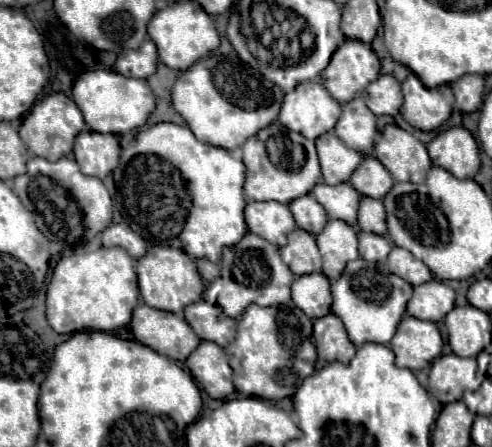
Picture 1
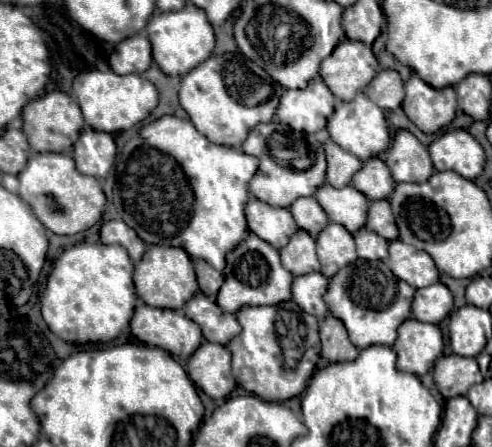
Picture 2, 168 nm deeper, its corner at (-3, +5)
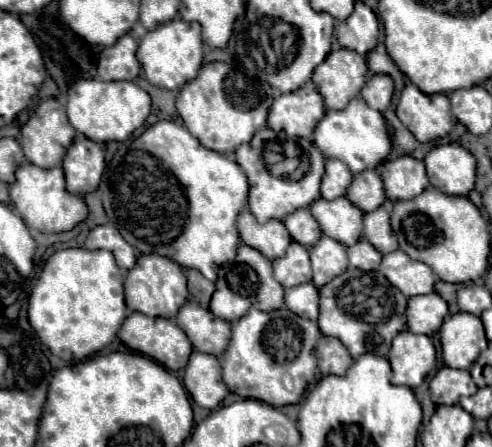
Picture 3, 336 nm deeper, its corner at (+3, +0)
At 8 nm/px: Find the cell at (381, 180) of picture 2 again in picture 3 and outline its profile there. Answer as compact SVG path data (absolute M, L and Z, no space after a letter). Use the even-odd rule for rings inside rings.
M366 170L362 174L356 174L346 198L354 204L360 206L360 210L376 210L376 206L382 206L386 200L384 186L380 182L380 176L376 170Z

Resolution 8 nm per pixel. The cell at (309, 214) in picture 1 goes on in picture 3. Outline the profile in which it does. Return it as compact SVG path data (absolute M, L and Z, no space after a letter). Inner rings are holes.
M300 208L300 210L292 212L290 216L286 216L284 218L284 226L290 232L292 240L300 242L306 248L314 246L320 240L320 236L322 236L318 222L312 218L308 208Z

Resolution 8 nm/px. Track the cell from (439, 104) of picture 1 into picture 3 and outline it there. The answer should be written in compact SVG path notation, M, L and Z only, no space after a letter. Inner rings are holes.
M406 82L396 106L400 122L416 136L418 142L444 138L454 128L450 102L446 94L424 94L412 82Z

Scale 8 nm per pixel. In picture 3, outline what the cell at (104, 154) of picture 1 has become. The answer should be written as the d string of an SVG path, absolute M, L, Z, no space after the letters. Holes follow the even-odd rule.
M78 134L78 140L74 140L64 156L62 168L66 174L66 190L78 196L94 192L100 184L104 166L104 150L100 144Z

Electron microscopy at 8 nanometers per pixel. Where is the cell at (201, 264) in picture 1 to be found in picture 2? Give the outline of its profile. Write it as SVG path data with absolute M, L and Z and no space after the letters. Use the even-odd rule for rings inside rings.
M196 259L196 261L194 261L194 269L196 269L196 277L198 277L200 289L204 289L204 291L208 291L208 293L214 293L214 291L222 285L222 281L224 281L222 273L216 271L208 261Z

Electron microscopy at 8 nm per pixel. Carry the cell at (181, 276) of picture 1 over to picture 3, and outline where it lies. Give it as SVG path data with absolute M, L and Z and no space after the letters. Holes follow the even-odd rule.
M144 254L138 258L136 266L126 276L124 292L126 292L126 306L132 312L142 312L154 318L156 316L174 318L180 306L188 300L184 270L170 258L164 258L158 254Z

